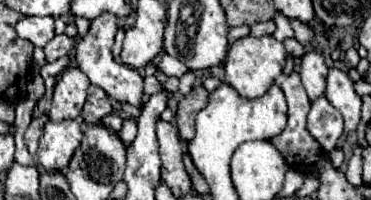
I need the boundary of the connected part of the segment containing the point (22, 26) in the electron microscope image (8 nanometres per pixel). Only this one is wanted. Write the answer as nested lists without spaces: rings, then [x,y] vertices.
[[[24,17],[16,23],[16,33],[20,39],[44,47],[54,37],[54,19],[52,17]]]

